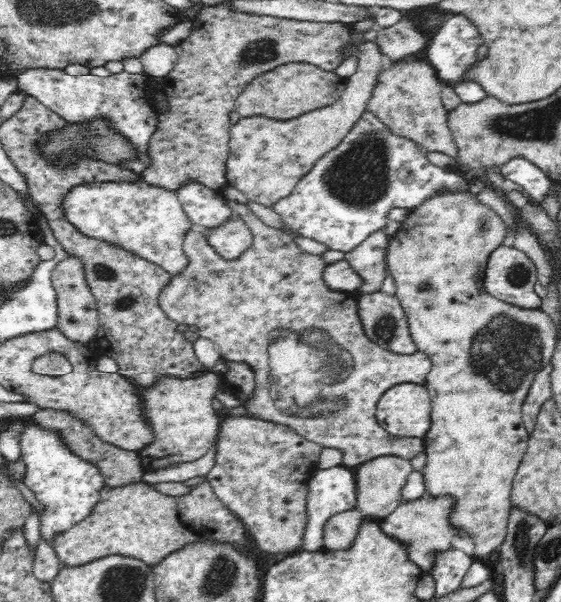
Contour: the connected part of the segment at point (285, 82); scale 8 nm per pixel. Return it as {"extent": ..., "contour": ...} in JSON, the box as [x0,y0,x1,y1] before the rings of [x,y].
{"extent":[236,62,348,120],"contour":[[[306,62],[282,64],[282,66],[274,68],[272,72],[266,72],[262,76],[254,78],[244,88],[244,92],[236,100],[236,112],[242,118],[270,116],[274,120],[292,120],[292,118],[312,112],[316,108],[334,104],[342,96],[346,84],[348,84],[348,80],[340,78],[336,74],[336,70],[330,72],[330,70],[324,70],[314,64],[306,64]]]}

